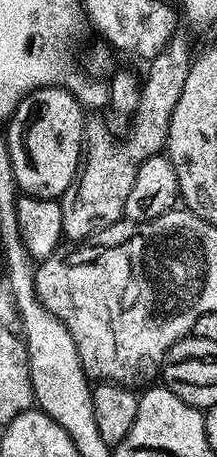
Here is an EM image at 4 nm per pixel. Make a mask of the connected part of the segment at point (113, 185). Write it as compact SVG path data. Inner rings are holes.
M170 42L157 57L149 60L147 67L150 68L146 75L144 71L142 79L140 103L129 120L130 132L126 139L114 139L102 119L85 120L84 162L72 189L60 199L64 213L62 233L67 240L85 241L119 222L126 214L128 192L132 190L132 181L136 181L140 165L165 148L172 109L176 109L176 101L180 101L180 93L192 62L189 49L178 42Z

